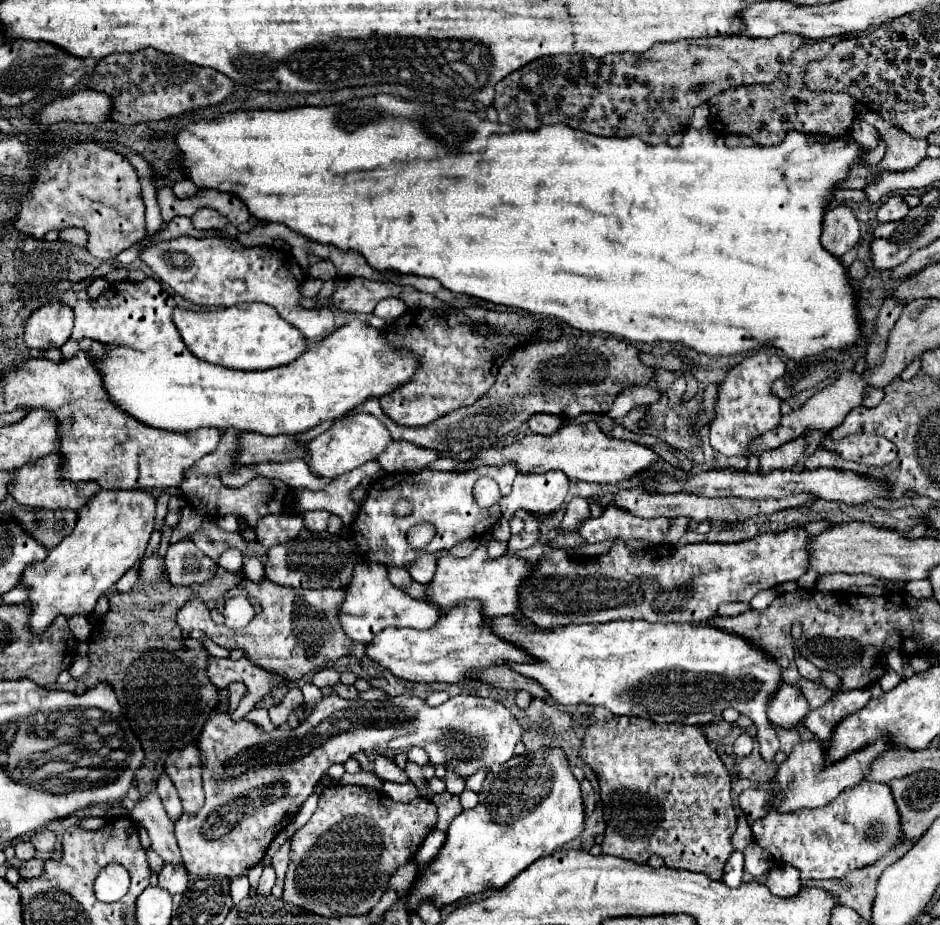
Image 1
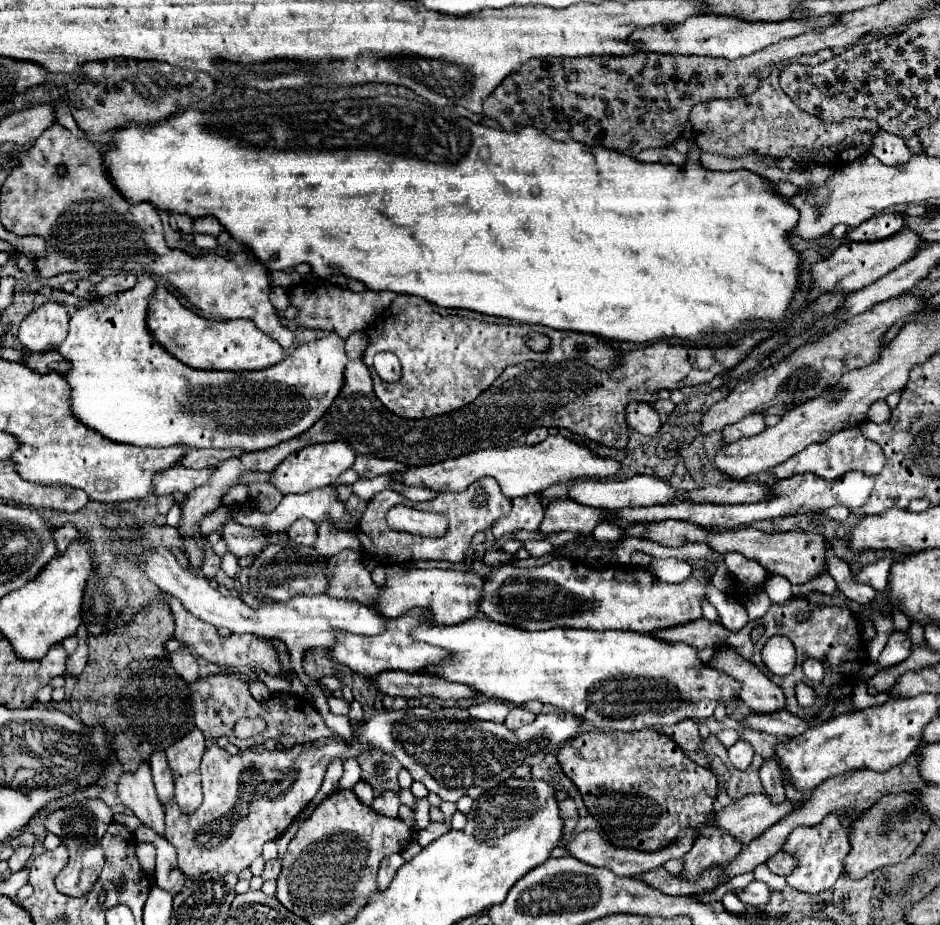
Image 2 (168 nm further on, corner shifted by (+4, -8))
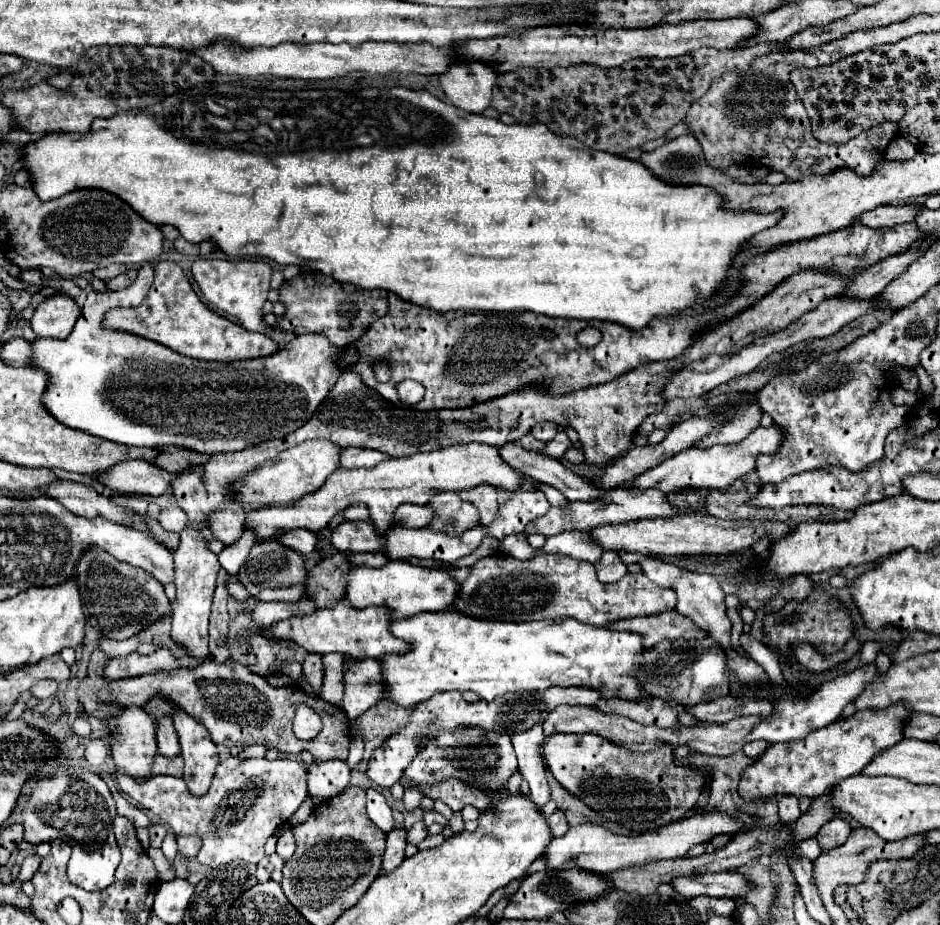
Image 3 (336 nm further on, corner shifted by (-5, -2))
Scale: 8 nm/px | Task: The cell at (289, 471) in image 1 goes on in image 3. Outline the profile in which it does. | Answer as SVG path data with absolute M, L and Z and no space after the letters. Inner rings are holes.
M125 460L107 474L101 474L97 480L111 490L117 490L121 494L151 494L159 496L165 494L177 478L179 472L161 470L159 466L153 466L145 460Z

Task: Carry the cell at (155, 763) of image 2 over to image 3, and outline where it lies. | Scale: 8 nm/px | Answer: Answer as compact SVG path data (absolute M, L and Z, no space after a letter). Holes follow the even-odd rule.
M163 718L157 724L157 746L159 746L159 754L165 758L175 758L179 754L179 740L171 718Z

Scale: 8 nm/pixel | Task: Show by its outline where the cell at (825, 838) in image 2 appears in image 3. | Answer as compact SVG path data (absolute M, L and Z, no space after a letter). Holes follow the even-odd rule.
M833 818L825 826L821 826L821 830L815 838L817 838L821 850L833 850L837 846L843 846L847 842L849 834L851 834L849 822L841 820L841 818Z

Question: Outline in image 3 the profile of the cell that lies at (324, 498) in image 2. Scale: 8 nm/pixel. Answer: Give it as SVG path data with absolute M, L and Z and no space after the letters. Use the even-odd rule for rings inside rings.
M245 532L239 542L235 542L233 546L225 546L225 550L219 554L219 562L227 570L227 574L231 574L231 576L239 574L245 558L249 556L249 550L253 548L255 542L257 542L257 534Z

